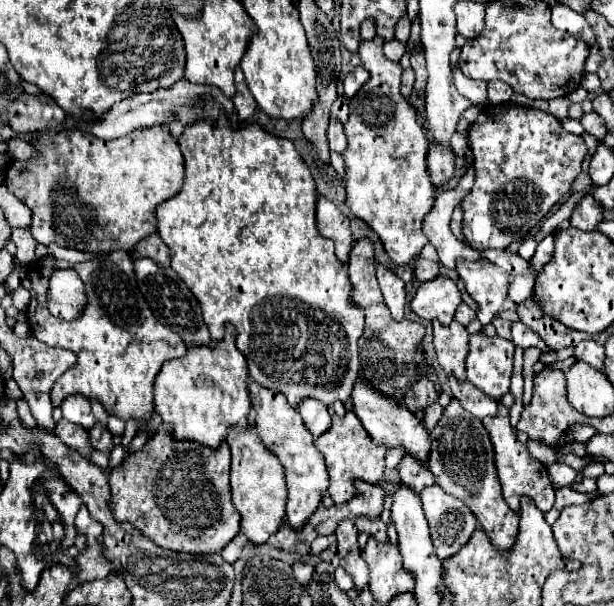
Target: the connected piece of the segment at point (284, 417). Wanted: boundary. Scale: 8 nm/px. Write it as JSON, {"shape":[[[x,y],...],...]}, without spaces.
{"shape":[[[249,383],[249,397],[255,411],[255,425],[259,429],[261,441],[279,457],[285,475],[287,475],[287,523],[295,529],[299,529],[309,515],[319,507],[321,495],[329,487],[325,457],[321,451],[317,451],[313,443],[313,435],[309,435],[309,429],[305,427],[299,411],[295,407],[289,407],[287,399],[281,393],[273,393],[267,387],[261,387],[259,383]]]}

